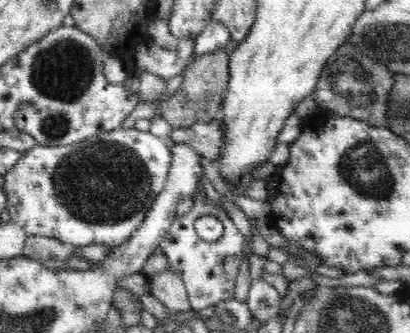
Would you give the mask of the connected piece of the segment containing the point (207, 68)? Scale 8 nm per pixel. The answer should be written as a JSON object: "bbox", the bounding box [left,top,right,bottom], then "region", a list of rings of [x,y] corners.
{"bbox":[157,49,229,129],"region":[[[223,49],[203,54],[201,58],[188,62],[181,88],[170,97],[163,97],[157,115],[163,117],[173,129],[189,128],[195,122],[211,122],[222,118],[222,100],[228,90],[229,54]]]}

